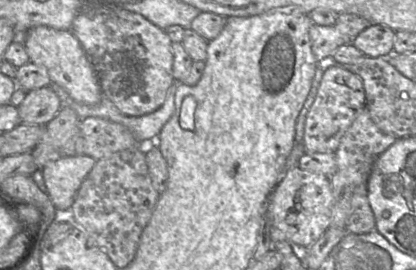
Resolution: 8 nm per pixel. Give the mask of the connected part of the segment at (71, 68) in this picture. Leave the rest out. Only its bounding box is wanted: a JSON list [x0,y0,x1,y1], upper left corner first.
[24,26,103,105]

